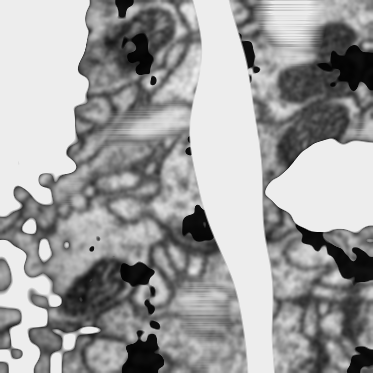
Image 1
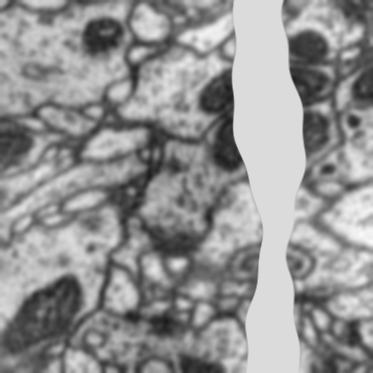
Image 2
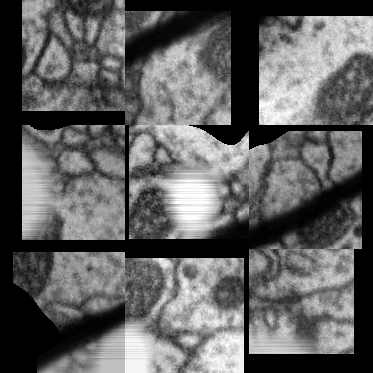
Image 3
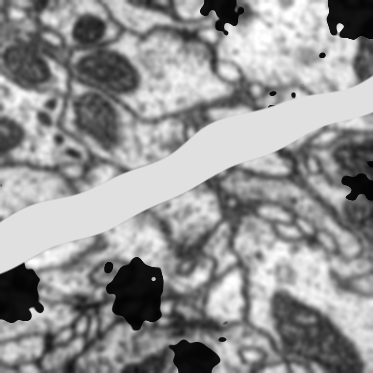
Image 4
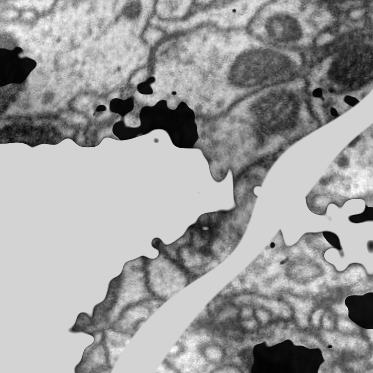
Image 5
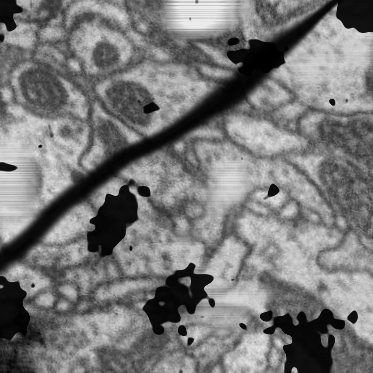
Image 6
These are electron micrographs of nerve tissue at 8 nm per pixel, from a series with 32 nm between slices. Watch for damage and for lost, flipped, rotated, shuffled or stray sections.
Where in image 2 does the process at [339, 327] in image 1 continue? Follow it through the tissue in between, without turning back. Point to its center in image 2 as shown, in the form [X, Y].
[323, 320]

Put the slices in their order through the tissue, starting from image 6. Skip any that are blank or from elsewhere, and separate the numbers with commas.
6, 5, 4, 2, 3, 1

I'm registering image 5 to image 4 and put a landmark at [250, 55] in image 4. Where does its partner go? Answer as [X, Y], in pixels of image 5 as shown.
[120, 60]

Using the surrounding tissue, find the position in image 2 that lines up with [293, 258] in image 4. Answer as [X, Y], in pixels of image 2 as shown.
[54, 245]

